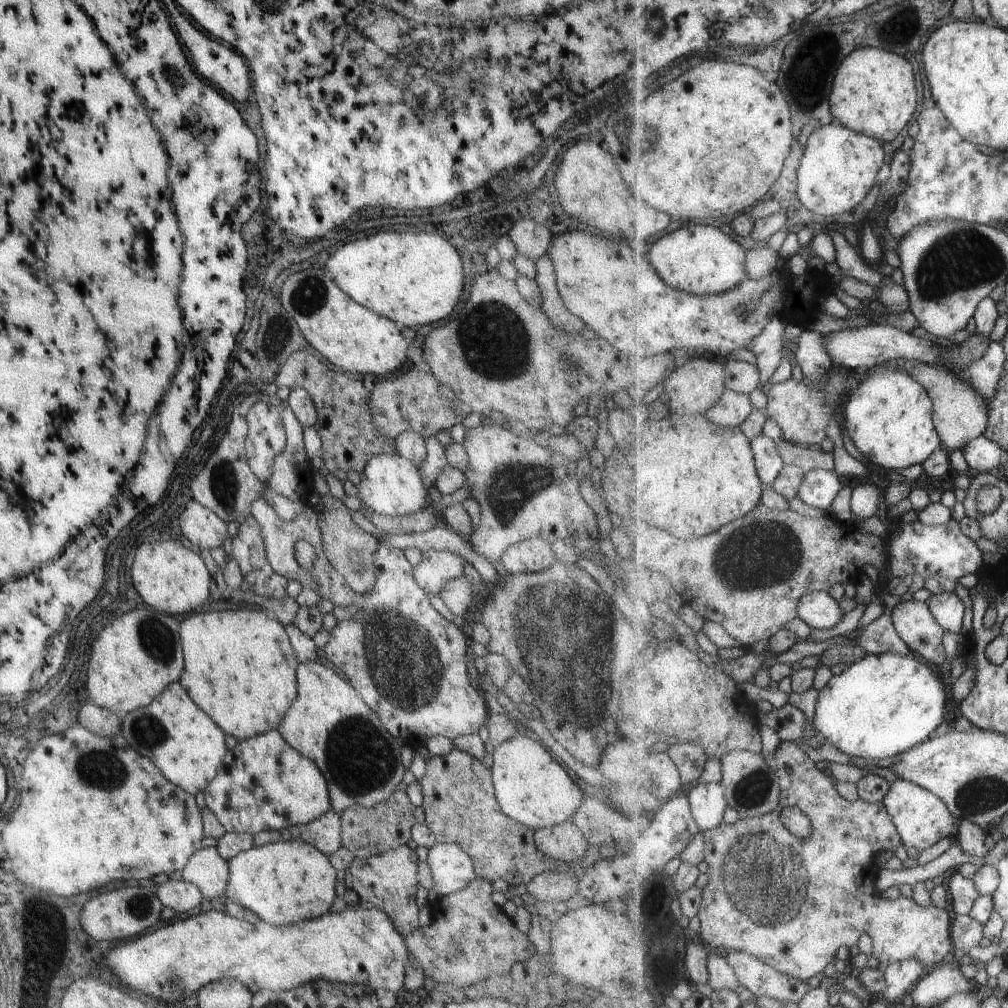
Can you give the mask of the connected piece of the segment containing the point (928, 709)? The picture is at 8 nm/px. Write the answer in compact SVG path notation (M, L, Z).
M909 650L905 656L871 653L865 660L852 664L848 670L833 676L829 684L819 691L812 726L818 736L822 737L822 742L832 744L851 758L883 760L915 748L927 740L929 734L933 734L933 730L945 720L949 700L947 693L937 666L929 663L917 652Z

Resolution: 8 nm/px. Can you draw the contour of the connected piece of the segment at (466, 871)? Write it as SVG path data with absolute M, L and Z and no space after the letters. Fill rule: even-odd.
M435 842L428 848L426 863L433 881L427 902L461 890L477 878L469 855L453 843Z

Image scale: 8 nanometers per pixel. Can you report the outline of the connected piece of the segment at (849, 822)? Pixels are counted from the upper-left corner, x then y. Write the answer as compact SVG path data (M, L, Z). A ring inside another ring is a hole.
M791 741L781 742L775 751L766 756L767 764L780 775L780 803L779 806L769 814L760 817L738 818L734 823L723 823L721 826L704 831L706 836L706 862L709 864L709 883L702 889L703 906L698 918L701 920L701 938L710 946L715 948L724 948L728 951L745 951L746 953L756 956L765 964L778 968L781 972L790 974L795 978L801 979L807 983L813 976L822 973L829 964L835 962L835 954L841 946L853 948L855 944L859 944L859 938L863 934L867 934L873 940L874 955L879 960L880 966L884 968L893 963L903 962L909 959L917 959L923 962L928 970L937 967L939 964L951 958L954 950L954 942L952 940L952 922L954 913L940 909L931 905L924 907L918 905L913 899L897 900L885 899L881 897L881 891L876 884L877 877L880 874L877 856L881 851L887 849L899 848L905 846L904 840L901 838L900 832L897 830L896 824L893 822L892 815L889 814L886 804L870 803L861 798L856 801L845 800L837 790L835 778L825 769L821 769L819 764L811 760L811 756L807 756L804 747L798 743ZM787 807L800 808L810 818L814 826L814 833L807 838L796 837L783 822L781 812Z

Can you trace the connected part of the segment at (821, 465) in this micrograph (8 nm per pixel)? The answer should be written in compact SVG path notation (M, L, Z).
M779 438L778 450L786 465L800 466L806 473L815 469L828 471L835 469L833 453L827 452L819 446L805 447Z

